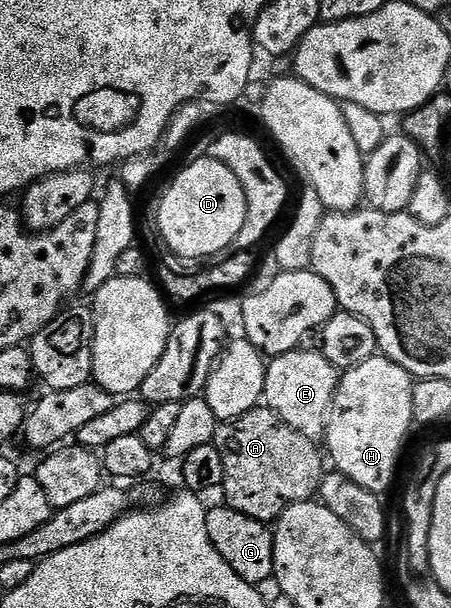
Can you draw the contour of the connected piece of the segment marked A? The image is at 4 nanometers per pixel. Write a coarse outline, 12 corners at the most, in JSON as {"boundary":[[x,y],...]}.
{"boundary":[[266,406],[221,423],[223,503],[275,522],[320,491],[317,441]]}

